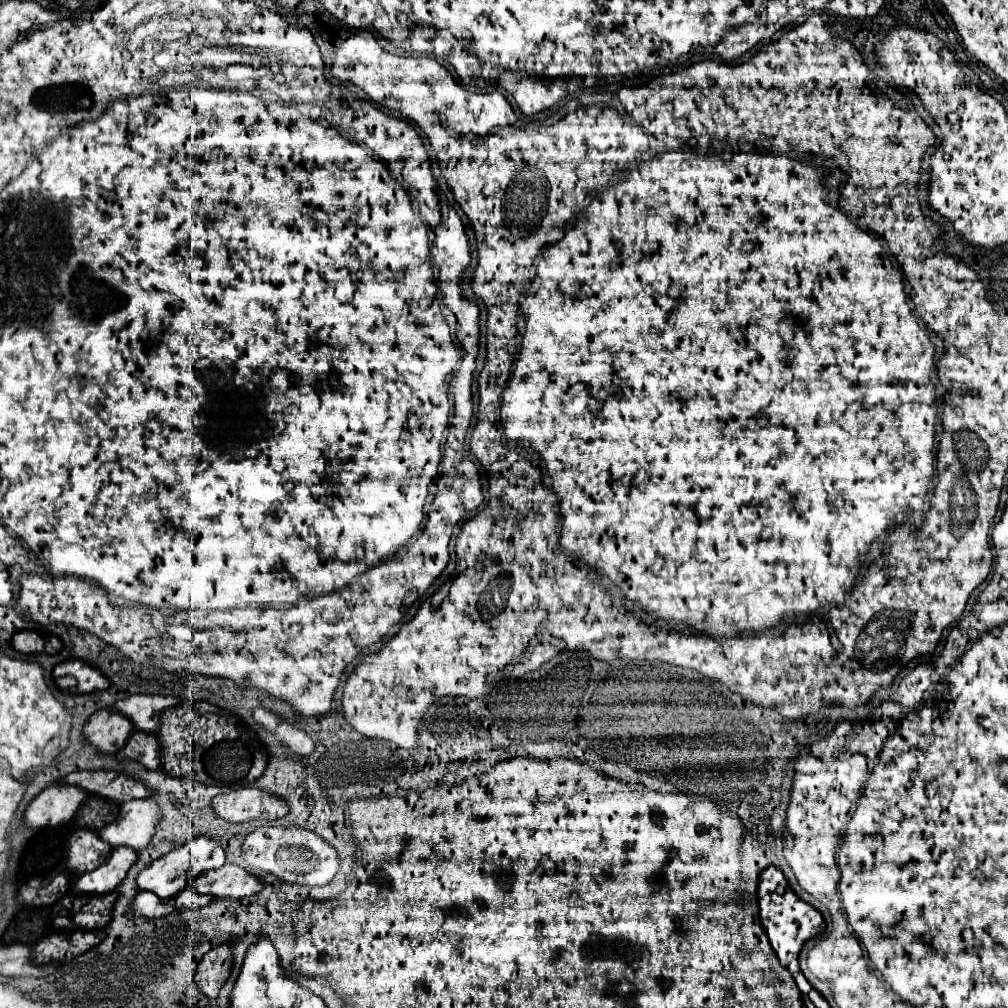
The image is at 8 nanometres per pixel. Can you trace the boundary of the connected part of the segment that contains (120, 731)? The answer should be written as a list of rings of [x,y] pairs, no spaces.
[[[112,709],[96,711],[84,725],[84,741],[100,749],[100,753],[116,753],[124,747],[132,733],[132,723]]]

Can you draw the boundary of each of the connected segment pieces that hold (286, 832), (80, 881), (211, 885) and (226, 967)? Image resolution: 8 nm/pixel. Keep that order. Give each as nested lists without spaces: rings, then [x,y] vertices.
[[[262,827],[244,837],[242,857],[246,865],[256,873],[272,873],[284,883],[292,885],[328,885],[338,873],[336,851],[316,833],[306,829],[286,829],[286,827]]]
[[[122,847],[114,849],[104,865],[100,865],[90,873],[80,875],[70,889],[74,893],[92,893],[92,895],[112,893],[128,873],[128,869],[134,865],[134,861],[136,861],[136,851]]]
[[[222,865],[220,869],[212,869],[208,873],[202,873],[196,877],[196,881],[190,881],[190,885],[196,887],[198,893],[210,893],[212,897],[232,897],[242,899],[258,893],[262,889],[260,879],[252,875],[250,871],[238,867],[238,865]]]
[[[220,945],[212,951],[208,951],[202,961],[196,965],[194,973],[194,985],[210,999],[214,999],[222,987],[222,983],[228,979],[232,967],[232,953],[228,945]]]

